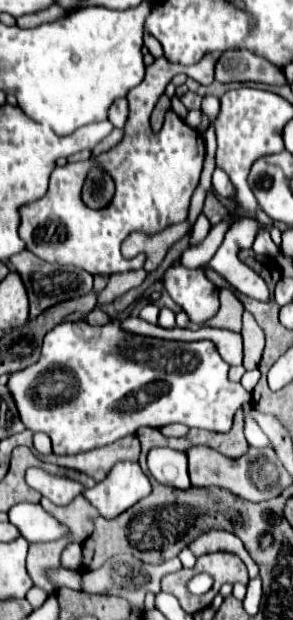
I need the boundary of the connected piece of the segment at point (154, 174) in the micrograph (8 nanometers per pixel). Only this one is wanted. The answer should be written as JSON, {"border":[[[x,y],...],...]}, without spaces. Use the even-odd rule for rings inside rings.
{"border":[[[217,51],[207,53],[195,65],[177,65],[177,63],[167,61],[165,57],[159,57],[159,59],[155,59],[155,63],[145,67],[145,77],[143,77],[141,85],[137,85],[135,89],[131,89],[127,93],[129,117],[127,117],[127,123],[125,123],[123,139],[115,147],[111,147],[109,153],[101,153],[95,159],[91,157],[87,161],[67,163],[65,167],[55,167],[55,171],[51,175],[49,191],[45,193],[45,197],[35,201],[35,203],[27,203],[27,205],[21,207],[21,239],[25,243],[31,243],[31,247],[27,247],[31,253],[35,253],[39,259],[43,259],[47,263],[73,265],[73,267],[89,271],[91,275],[113,275],[113,273],[133,271],[133,269],[143,267],[143,261],[145,261],[143,253],[139,253],[131,261],[123,259],[123,255],[121,255],[123,239],[133,231],[143,231],[147,235],[153,235],[153,233],[159,233],[163,229],[163,225],[183,223],[187,219],[187,213],[189,213],[191,195],[193,195],[195,187],[199,185],[199,175],[201,175],[203,157],[205,157],[203,137],[199,135],[199,131],[191,129],[181,117],[177,117],[173,111],[167,111],[161,131],[153,133],[151,127],[149,127],[149,115],[151,115],[157,99],[163,95],[167,83],[177,73],[185,73],[187,77],[196,80],[201,85],[210,85],[213,82],[213,69],[215,69],[215,63],[217,63],[219,55],[221,53],[217,53]],[[95,165],[101,165],[110,174],[115,184],[115,194],[111,203],[107,207],[99,209],[99,211],[87,209],[85,203],[81,201],[81,187],[87,179],[89,169],[95,167]]]}

